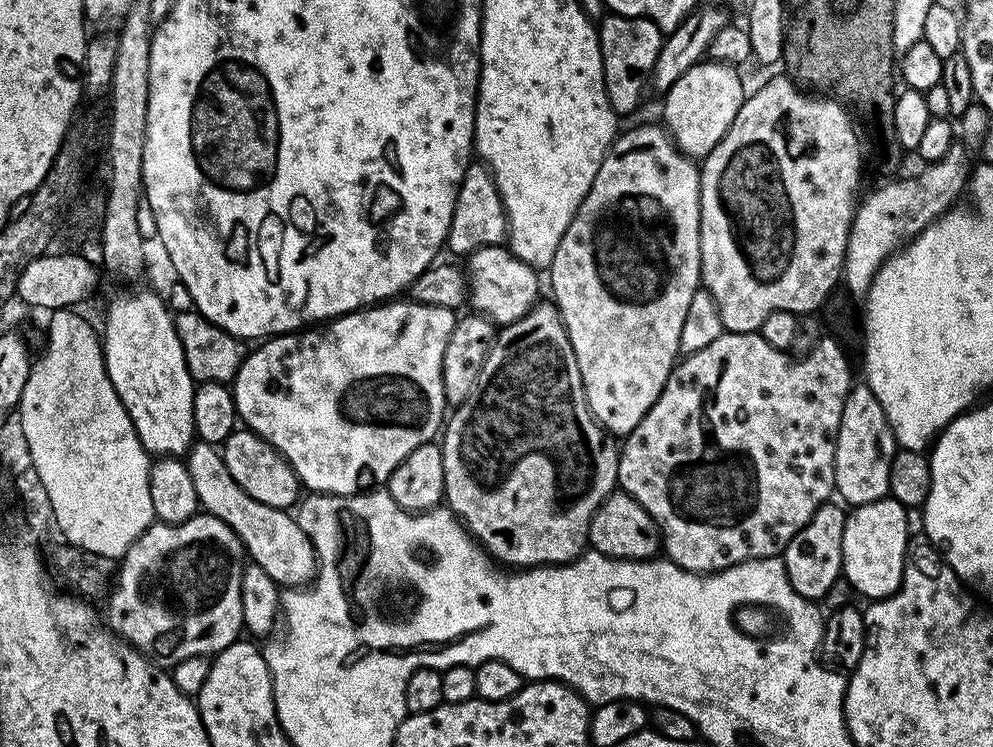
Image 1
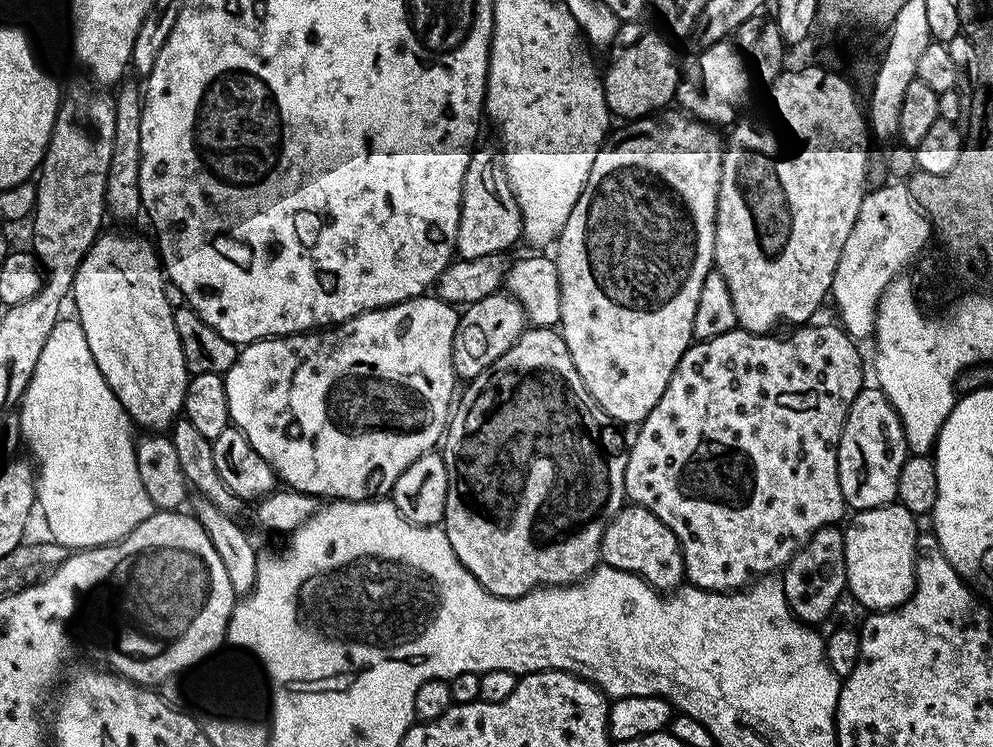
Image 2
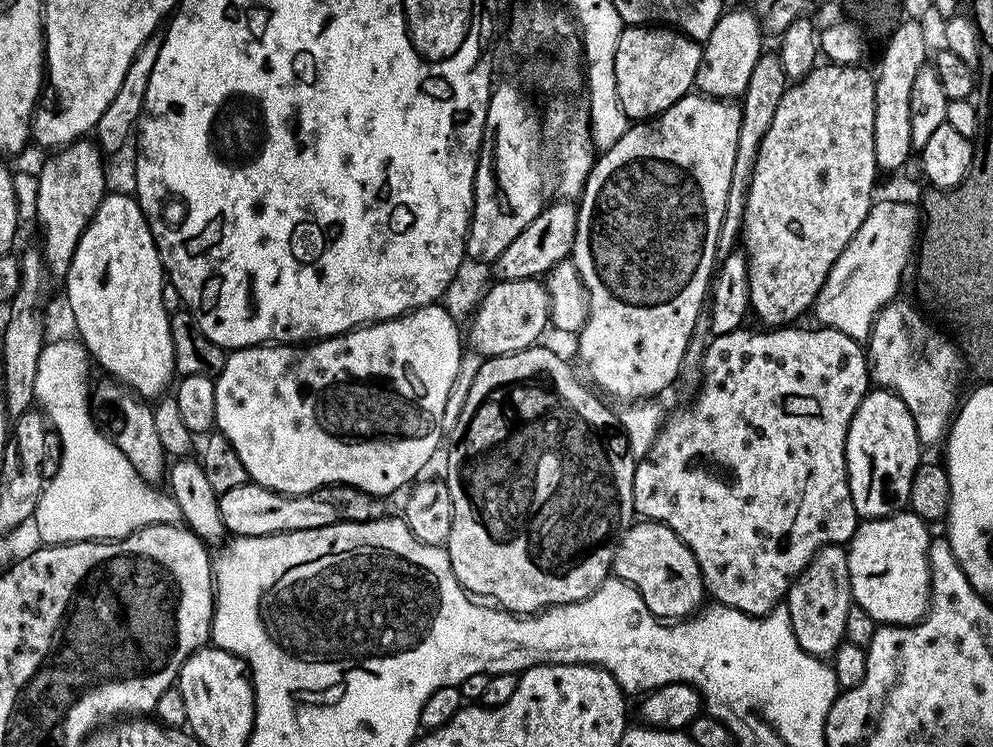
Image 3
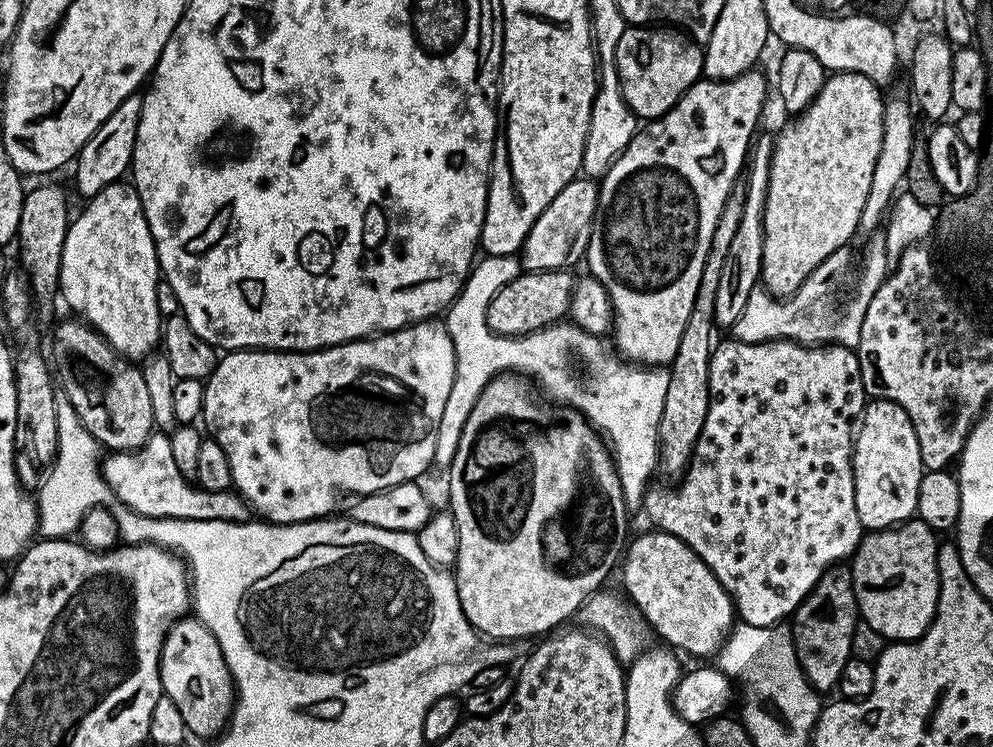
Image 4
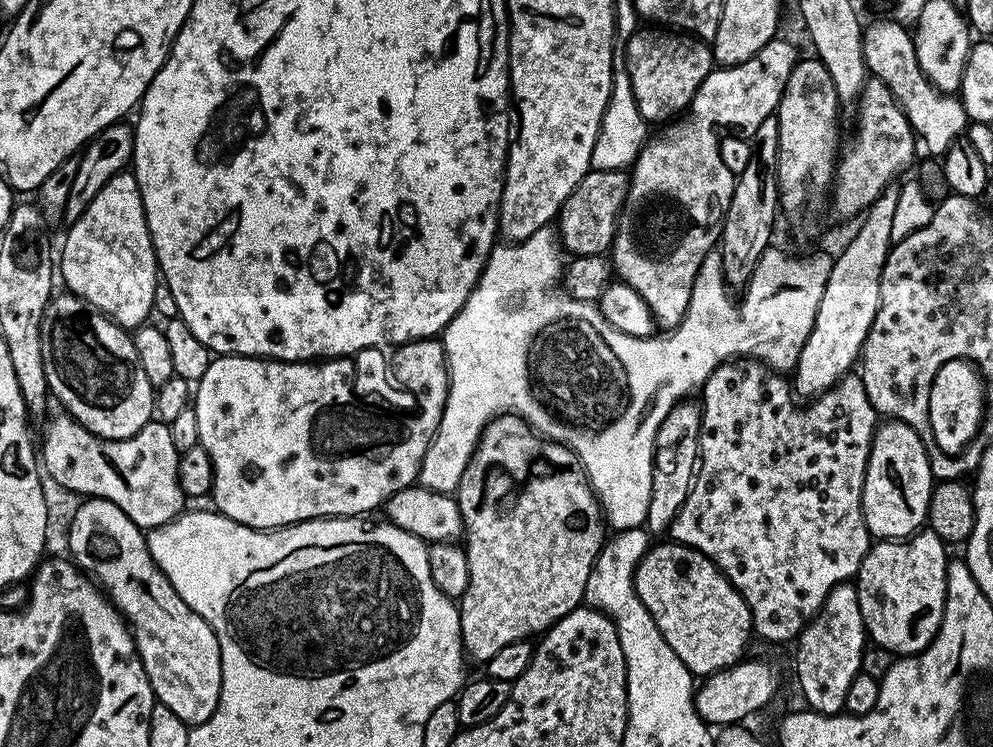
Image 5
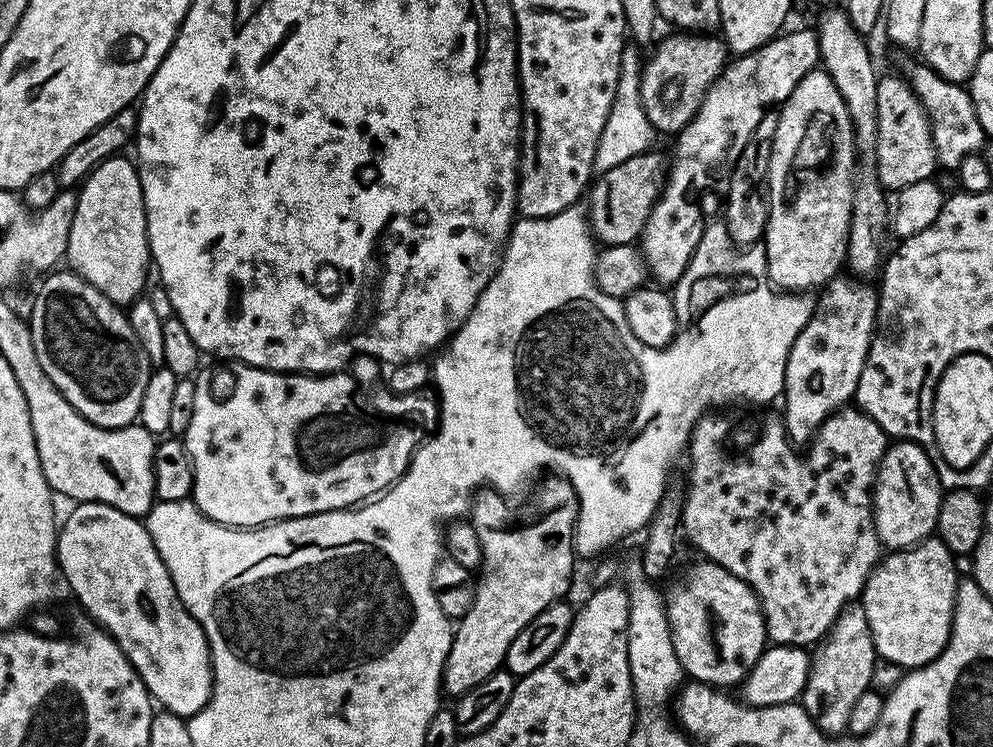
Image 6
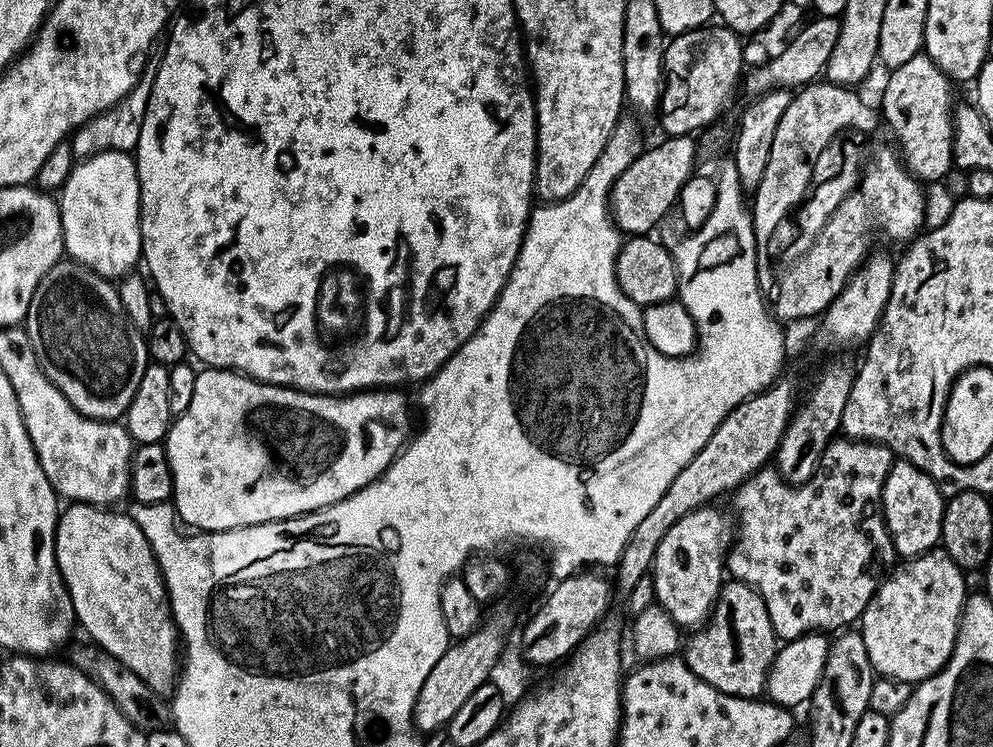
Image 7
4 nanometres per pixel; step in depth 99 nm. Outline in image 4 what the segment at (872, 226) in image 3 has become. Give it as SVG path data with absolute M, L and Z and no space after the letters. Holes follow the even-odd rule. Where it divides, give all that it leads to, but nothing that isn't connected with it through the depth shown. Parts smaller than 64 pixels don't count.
M873 235L867 244L868 257L860 272L860 285L841 312L836 312L836 295L839 294L840 287L848 276L848 267L852 264L847 247L830 254L830 258L826 258L826 262L822 262L822 266L818 266L818 270L814 270L814 274L810 274L810 278L806 278L806 282L802 282L800 289L790 297L777 298L767 288L756 287L750 294L750 302L746 302L746 310L742 310L742 318L738 318L734 325L735 339L751 344L761 344L767 340L794 340L798 344L809 346L835 342L843 344L845 348L855 349L866 306L870 306L870 298L874 298L878 286L882 286L889 273L883 235Z

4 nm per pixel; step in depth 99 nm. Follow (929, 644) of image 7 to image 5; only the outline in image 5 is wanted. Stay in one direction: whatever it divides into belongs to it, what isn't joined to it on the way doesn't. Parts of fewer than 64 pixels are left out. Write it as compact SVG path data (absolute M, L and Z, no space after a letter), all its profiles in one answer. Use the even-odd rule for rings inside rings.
M921 530L903 540L880 540L869 547L854 583L858 590L858 606L862 606L862 618L871 643L880 644L900 656L917 655L930 646L940 629L946 602L946 570L950 559L947 551L949 549L944 541L931 530Z

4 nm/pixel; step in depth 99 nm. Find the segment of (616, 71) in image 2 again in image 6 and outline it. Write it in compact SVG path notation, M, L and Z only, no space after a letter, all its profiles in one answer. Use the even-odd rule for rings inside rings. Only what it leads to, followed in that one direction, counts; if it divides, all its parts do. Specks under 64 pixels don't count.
M680 30L651 49L652 57L643 61L640 69L642 108L657 133L679 134L696 116L710 86L726 67L730 53L716 34L693 34ZM657 47L657 48L656 48ZM656 48L656 49L655 49ZM725 59L725 60L724 60Z

